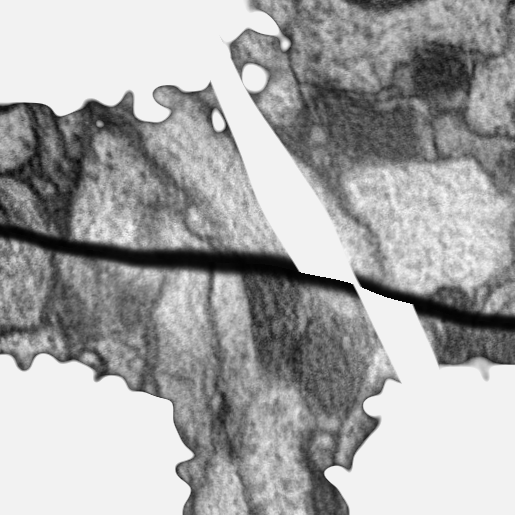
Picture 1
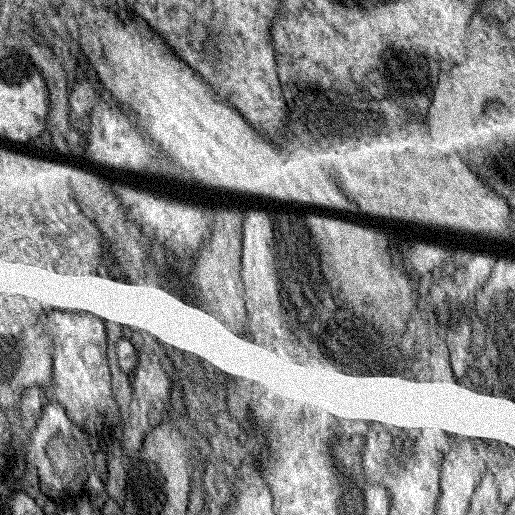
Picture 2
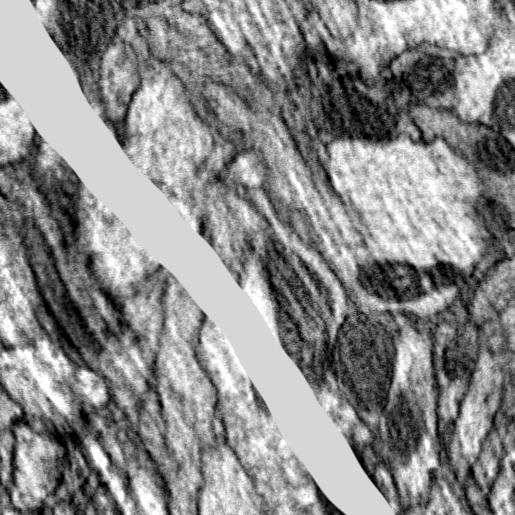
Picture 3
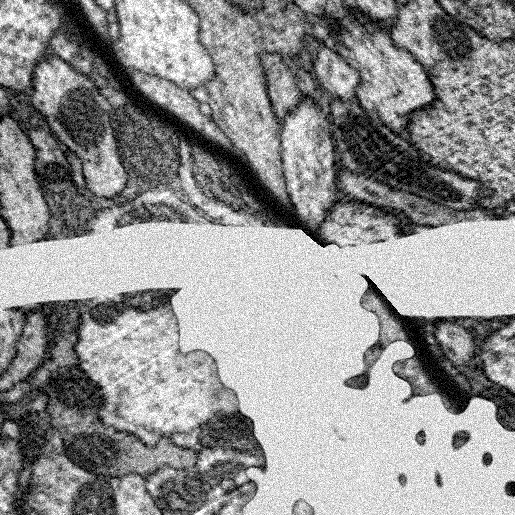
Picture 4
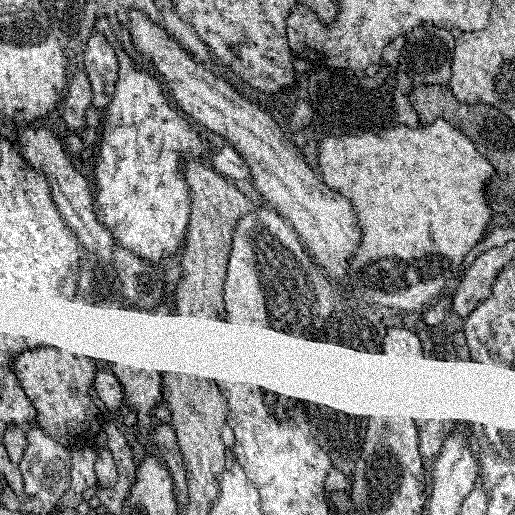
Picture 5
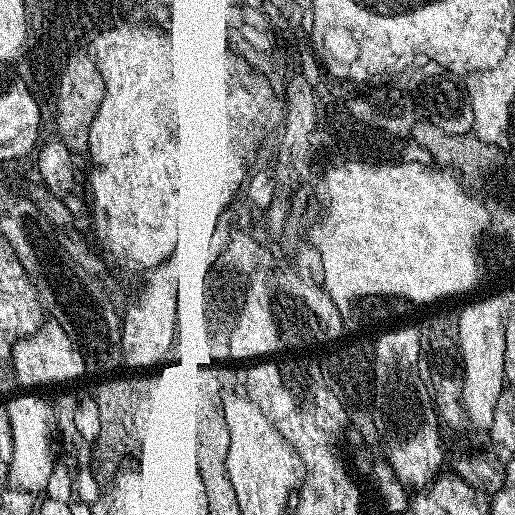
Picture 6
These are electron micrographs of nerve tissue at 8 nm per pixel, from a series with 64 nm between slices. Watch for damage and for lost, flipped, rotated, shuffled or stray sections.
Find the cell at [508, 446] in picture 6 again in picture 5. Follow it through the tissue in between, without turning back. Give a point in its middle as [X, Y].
[474, 509]

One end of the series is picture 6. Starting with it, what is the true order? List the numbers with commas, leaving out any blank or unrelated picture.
6, 4, 3, 5, 1, 2

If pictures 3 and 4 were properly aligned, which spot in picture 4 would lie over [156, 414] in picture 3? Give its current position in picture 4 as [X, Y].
[264, 71]

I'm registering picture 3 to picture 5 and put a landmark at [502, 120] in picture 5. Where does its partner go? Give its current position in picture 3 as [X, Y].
[502, 142]

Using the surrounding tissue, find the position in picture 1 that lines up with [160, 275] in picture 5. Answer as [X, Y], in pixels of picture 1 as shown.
[138, 292]

